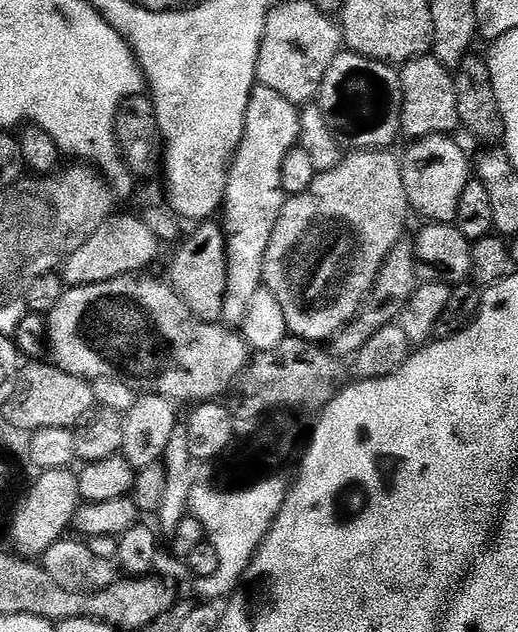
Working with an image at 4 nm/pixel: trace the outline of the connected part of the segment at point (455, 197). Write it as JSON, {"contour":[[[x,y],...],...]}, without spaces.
{"contour":[[[437,133],[434,137],[419,137],[401,157],[403,183],[407,187],[407,199],[414,214],[422,213],[426,222],[444,221],[453,223],[457,220],[459,199],[463,196],[463,187],[471,179],[471,161],[453,142],[452,136]]]}

